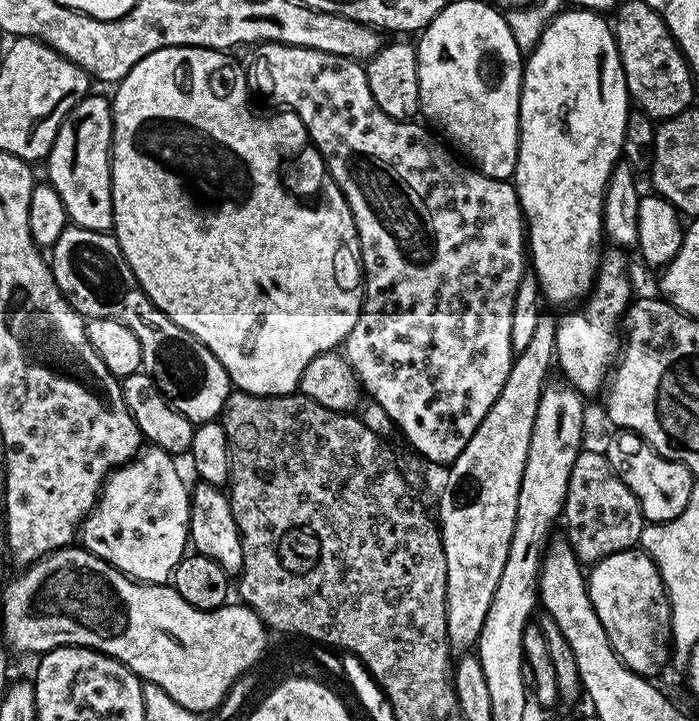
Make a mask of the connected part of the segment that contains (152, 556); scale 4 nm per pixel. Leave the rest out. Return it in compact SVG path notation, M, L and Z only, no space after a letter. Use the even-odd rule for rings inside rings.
M148 446L135 460L115 469L105 480L99 500L78 533L79 543L88 552L142 584L168 584L190 544L190 488L184 484L167 488L168 475L172 472L168 463L167 452ZM175 496L180 500L172 500Z

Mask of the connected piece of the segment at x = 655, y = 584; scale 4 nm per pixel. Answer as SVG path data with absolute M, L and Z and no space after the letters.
M627 548L591 565L586 579L590 602L602 622L602 630L606 630L606 638L610 638L610 646L614 646L614 650L620 655L620 661L639 676L656 678L668 660L672 610L668 606L668 594L664 591L664 583L655 562L648 557L647 552Z

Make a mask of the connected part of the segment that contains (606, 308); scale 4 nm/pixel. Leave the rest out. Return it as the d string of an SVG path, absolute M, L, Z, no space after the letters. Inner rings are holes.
M620 250L604 252L596 270L591 292L579 306L573 307L556 325L555 363L581 396L601 395L614 365L622 351L622 321L634 299L632 284L628 281L628 264ZM581 307L581 308L580 308ZM573 311L573 312L572 312Z

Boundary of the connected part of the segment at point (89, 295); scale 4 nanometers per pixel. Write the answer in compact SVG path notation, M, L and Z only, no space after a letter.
M69 226L62 230L58 242L50 249L52 273L62 290L62 294L78 310L81 316L97 320L110 318L114 322L122 322L130 330L134 330L134 338L142 346L142 370L156 383L158 390L170 401L193 425L215 421L223 413L224 403L230 391L230 381L222 362L210 354L210 350L198 338L194 338L182 326L178 326L162 310L154 306L154 302L140 288L134 270L126 262L122 250L118 246L112 232L99 232Z

